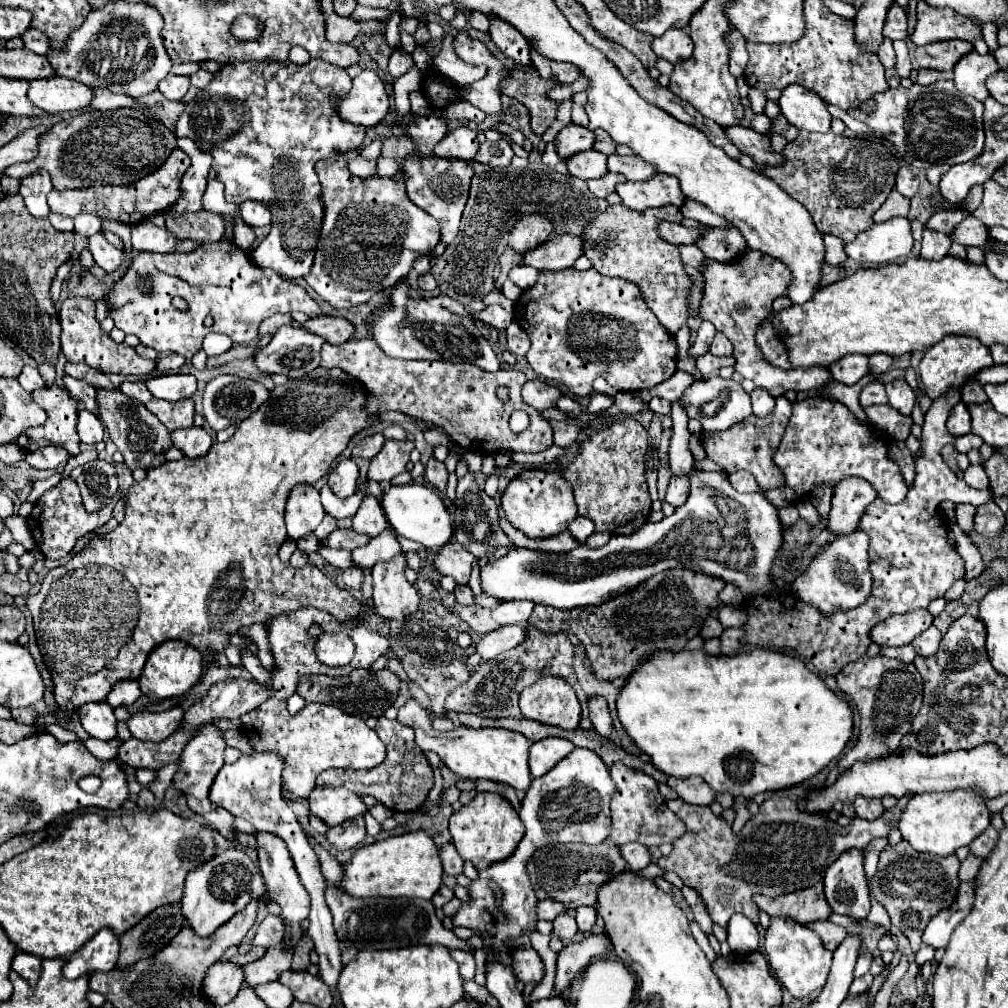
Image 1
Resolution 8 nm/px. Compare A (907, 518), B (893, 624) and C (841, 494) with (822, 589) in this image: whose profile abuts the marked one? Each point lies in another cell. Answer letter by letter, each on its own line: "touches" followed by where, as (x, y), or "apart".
A: touches (851, 608)
B: apart
C: touches (846, 534)

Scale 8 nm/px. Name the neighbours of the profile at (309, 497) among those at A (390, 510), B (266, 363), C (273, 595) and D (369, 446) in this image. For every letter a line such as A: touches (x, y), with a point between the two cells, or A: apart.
A: apart
B: apart
C: touches (286, 503)
D: apart

